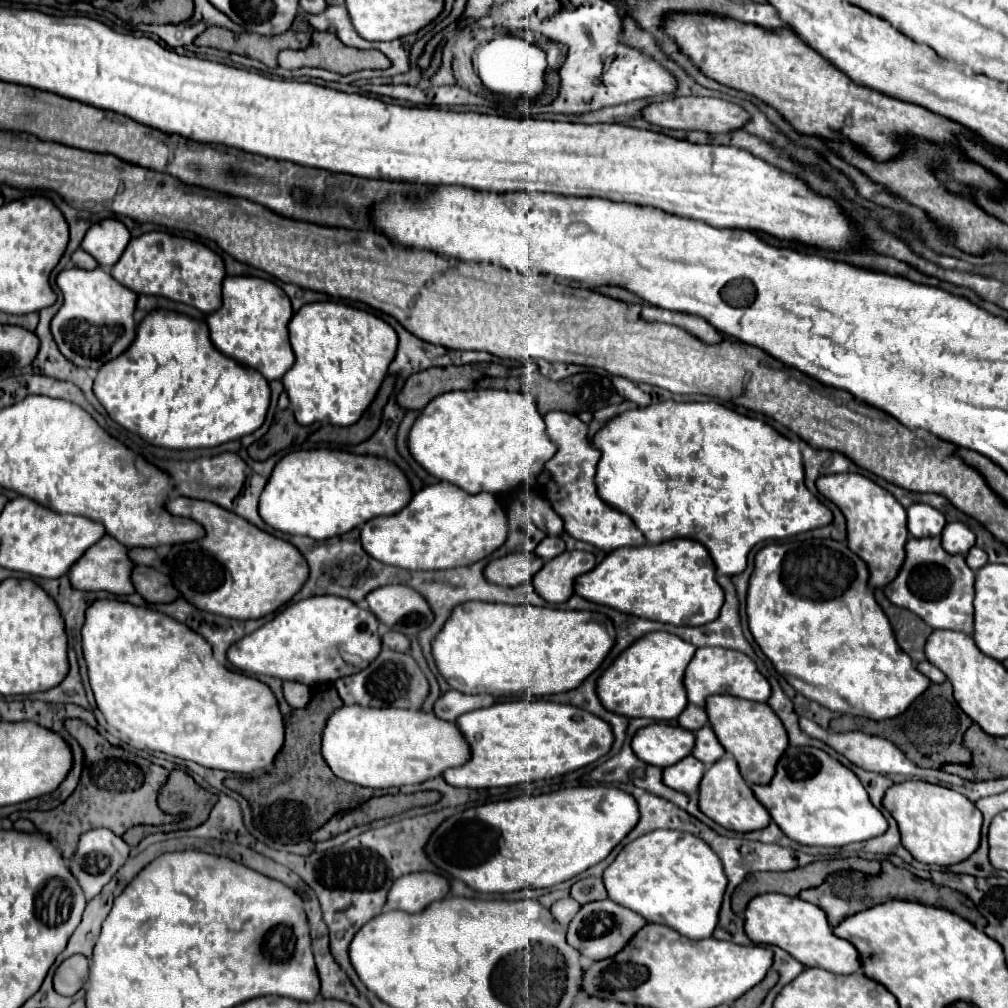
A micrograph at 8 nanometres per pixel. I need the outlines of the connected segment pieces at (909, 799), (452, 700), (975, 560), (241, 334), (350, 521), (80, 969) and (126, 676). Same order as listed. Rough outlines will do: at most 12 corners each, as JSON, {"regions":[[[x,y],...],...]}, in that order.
{"regions":[[[922,780],[886,790],[904,848],[950,866],[980,844],[980,810]],[[456,690],[444,692],[434,714],[456,722],[464,712],[488,708],[492,696],[466,696]],[[980,548],[968,552],[966,562],[976,572],[988,562]],[[228,276],[210,340],[280,380],[294,364],[290,298],[270,280]],[[286,454],[258,506],[278,532],[328,540],[410,502],[392,462]],[[88,958],[64,960],[54,974],[54,990],[74,996],[88,980]],[[120,600],[86,610],[106,722],[148,750],[250,774],[284,722],[200,634]]]}

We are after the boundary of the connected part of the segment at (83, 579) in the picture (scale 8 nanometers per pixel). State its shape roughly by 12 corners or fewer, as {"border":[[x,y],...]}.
{"border":[[104,536],[72,564],[76,590],[132,594],[126,548]]}

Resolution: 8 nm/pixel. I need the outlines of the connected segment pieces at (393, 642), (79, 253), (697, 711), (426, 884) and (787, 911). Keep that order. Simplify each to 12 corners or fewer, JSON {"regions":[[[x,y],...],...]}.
{"regions":[[[392,630],[382,636],[382,644],[394,652],[408,652],[408,636]],[[78,248],[72,264],[84,270],[94,270],[98,262]],[[688,704],[678,724],[690,732],[708,724],[704,708]],[[412,872],[392,884],[386,910],[418,914],[446,898],[446,878]],[[760,894],[744,912],[756,944],[808,968],[860,970],[856,948],[832,934],[824,910]]]}

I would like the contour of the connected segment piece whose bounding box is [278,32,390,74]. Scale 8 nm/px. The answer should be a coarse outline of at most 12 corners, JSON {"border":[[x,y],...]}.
{"border":[[314,32],[308,48],[282,50],[278,66],[338,74],[388,68],[380,50],[344,46]]}

